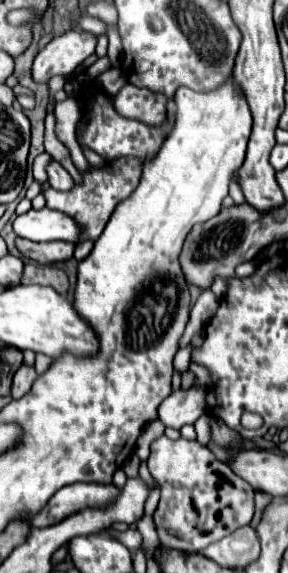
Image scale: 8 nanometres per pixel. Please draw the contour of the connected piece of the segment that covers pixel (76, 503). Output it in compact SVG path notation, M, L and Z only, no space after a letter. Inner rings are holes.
M70 484L58 490L52 500L32 518L34 528L48 528L50 524L58 524L66 516L80 512L82 508L94 508L94 504L106 504L106 500L114 500L120 488L114 484Z

